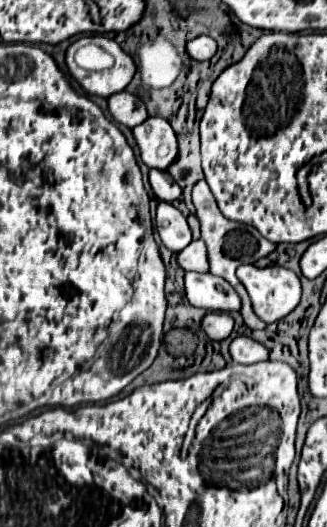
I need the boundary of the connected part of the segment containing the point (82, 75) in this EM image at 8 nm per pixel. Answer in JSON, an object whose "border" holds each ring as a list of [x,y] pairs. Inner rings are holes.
{"border":[[[86,35],[86,37],[76,39],[66,51],[66,67],[72,75],[72,79],[88,95],[98,95],[98,97],[110,97],[118,91],[124,91],[124,87],[130,83],[134,69],[136,69],[132,57],[128,53],[124,53],[116,41],[102,37],[102,35]],[[88,43],[94,43],[94,45],[102,47],[104,51],[108,51],[114,57],[114,65],[104,71],[88,71],[88,69],[78,67],[74,61],[74,53],[82,45],[88,45]]]}

